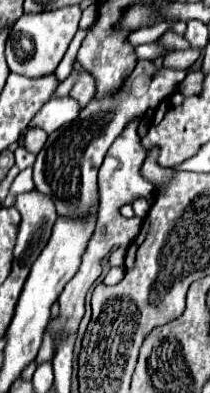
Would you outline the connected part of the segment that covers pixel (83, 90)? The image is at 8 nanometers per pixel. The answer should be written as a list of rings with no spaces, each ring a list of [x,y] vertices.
[[[79,71],[79,77],[73,85],[73,89],[69,91],[69,97],[75,99],[79,103],[79,107],[83,109],[95,95],[95,79],[87,73],[87,71]]]

